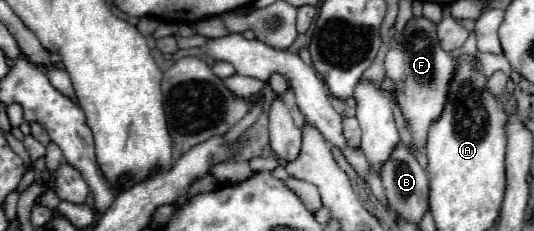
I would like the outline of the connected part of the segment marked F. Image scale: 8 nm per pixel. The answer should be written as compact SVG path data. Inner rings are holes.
M421 17L421 19L411 19L407 23L407 27L403 29L397 45L393 45L389 51L387 51L387 57L385 57L385 79L389 79L393 85L395 85L395 91L397 91L397 103L399 103L399 109L407 121L407 129L413 137L413 147L411 151L415 149L423 149L425 143L427 143L427 131L431 127L431 123L435 123L441 113L443 113L443 107L447 103L447 93L449 93L449 87L451 87L451 81L455 77L455 71L457 71L457 61L439 45L439 39L437 39L437 27L435 23L431 23L429 19Z

